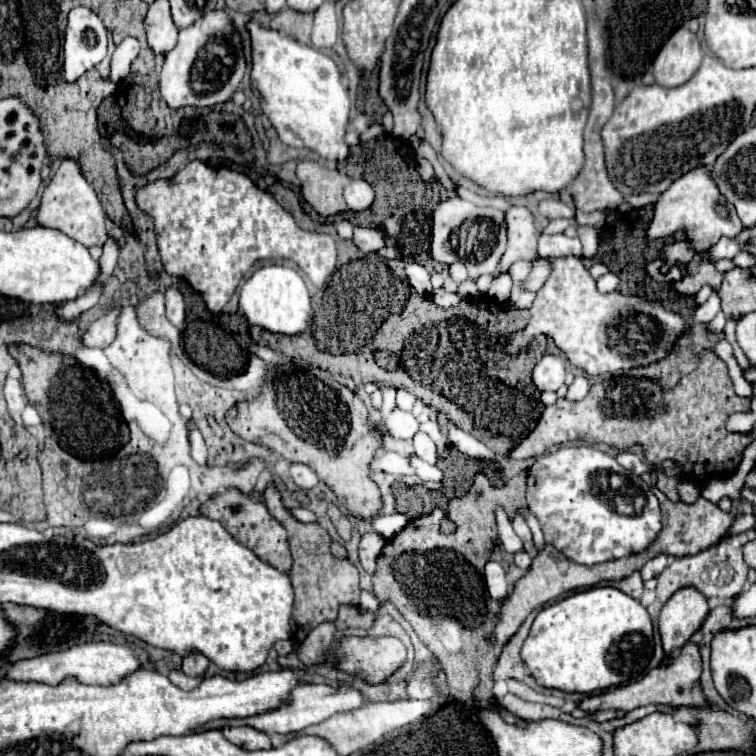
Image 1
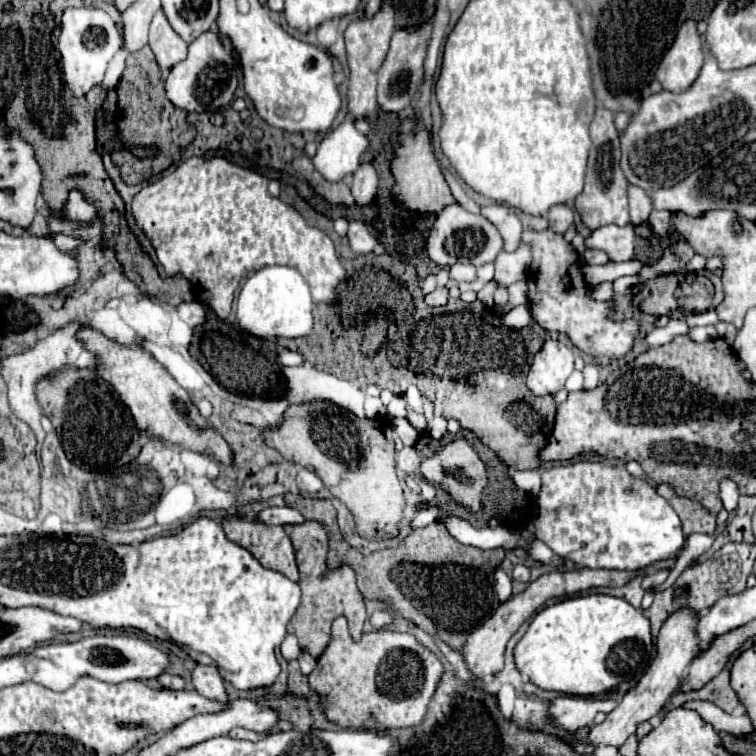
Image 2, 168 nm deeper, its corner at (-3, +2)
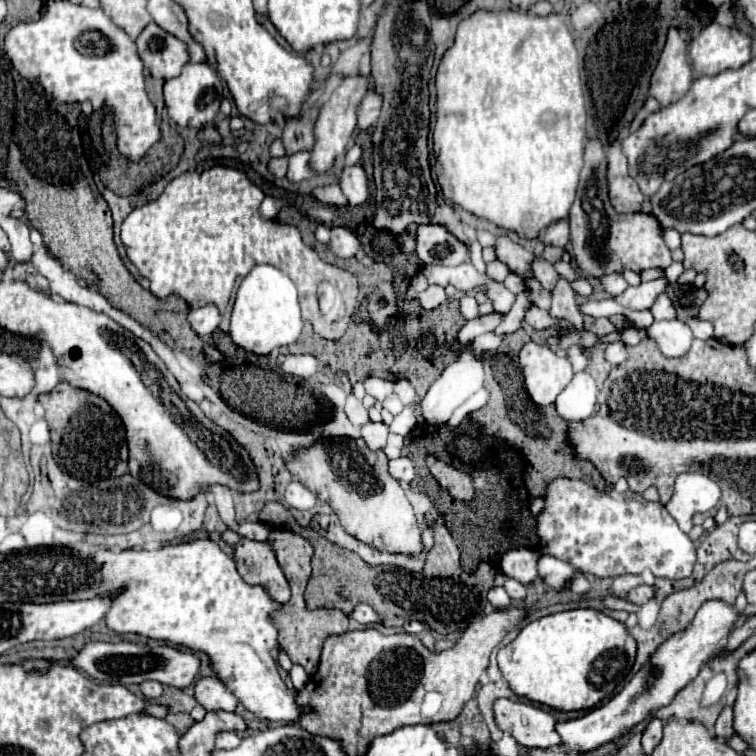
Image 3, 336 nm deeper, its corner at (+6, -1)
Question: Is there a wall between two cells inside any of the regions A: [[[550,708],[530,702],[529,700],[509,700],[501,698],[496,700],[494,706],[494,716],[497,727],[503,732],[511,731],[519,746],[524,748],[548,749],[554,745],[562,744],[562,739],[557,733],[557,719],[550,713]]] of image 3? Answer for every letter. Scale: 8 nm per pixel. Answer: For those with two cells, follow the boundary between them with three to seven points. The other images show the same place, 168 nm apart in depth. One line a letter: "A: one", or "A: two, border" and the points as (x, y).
A: one

